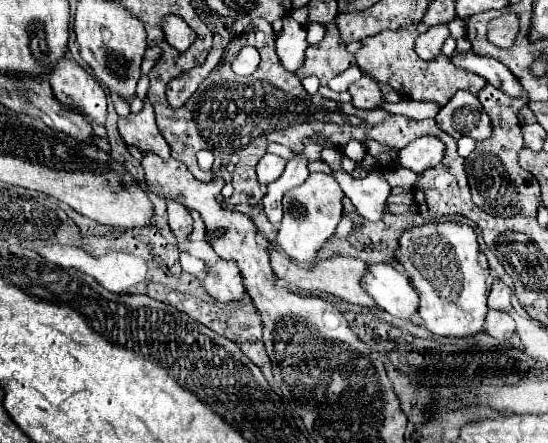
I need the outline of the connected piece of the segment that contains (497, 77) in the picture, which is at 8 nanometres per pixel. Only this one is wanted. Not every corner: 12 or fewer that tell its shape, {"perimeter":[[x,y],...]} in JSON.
{"perimeter":[[469,51],[455,53],[457,67],[485,77],[509,97],[521,97],[523,85],[503,63]]}

